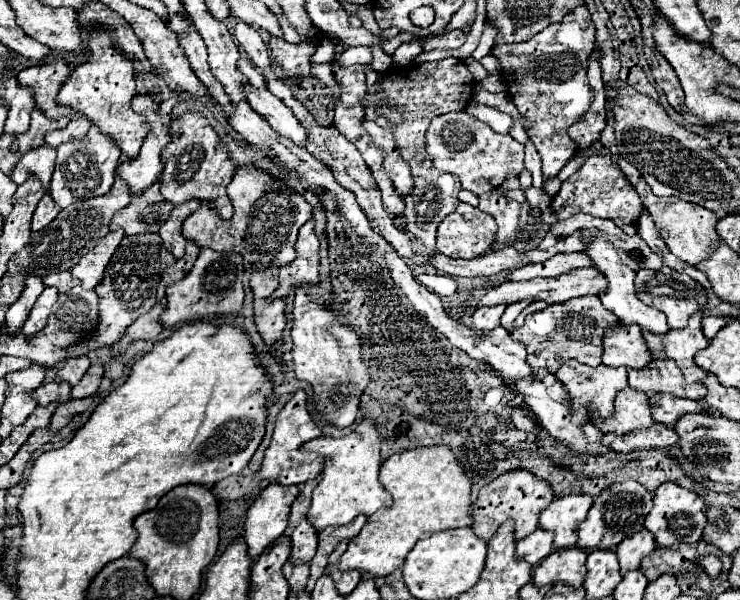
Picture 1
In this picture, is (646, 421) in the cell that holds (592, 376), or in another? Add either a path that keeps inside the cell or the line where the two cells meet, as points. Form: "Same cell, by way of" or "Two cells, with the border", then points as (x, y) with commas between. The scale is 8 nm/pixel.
Two cells, with the border (592, 419), (593, 413), (597, 413), (598, 416), (603, 419), (609, 418), (614, 413), (615, 399), (618, 397), (619, 391), (626, 389), (628, 386)

